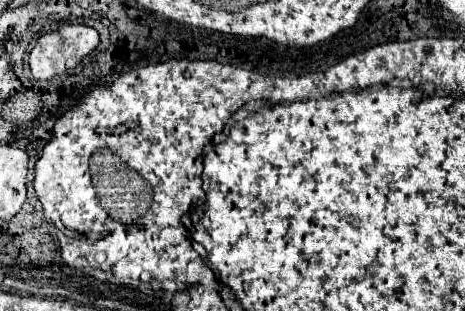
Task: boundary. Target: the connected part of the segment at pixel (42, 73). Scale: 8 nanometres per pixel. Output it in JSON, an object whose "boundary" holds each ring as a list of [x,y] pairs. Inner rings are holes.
{"boundary":[[[70,24],[70,26],[62,26],[60,30],[44,32],[44,34],[40,34],[40,38],[28,58],[32,76],[38,80],[50,80],[58,74],[64,74],[70,68],[74,68],[86,54],[90,54],[98,44],[100,44],[98,32],[86,24]]]}

